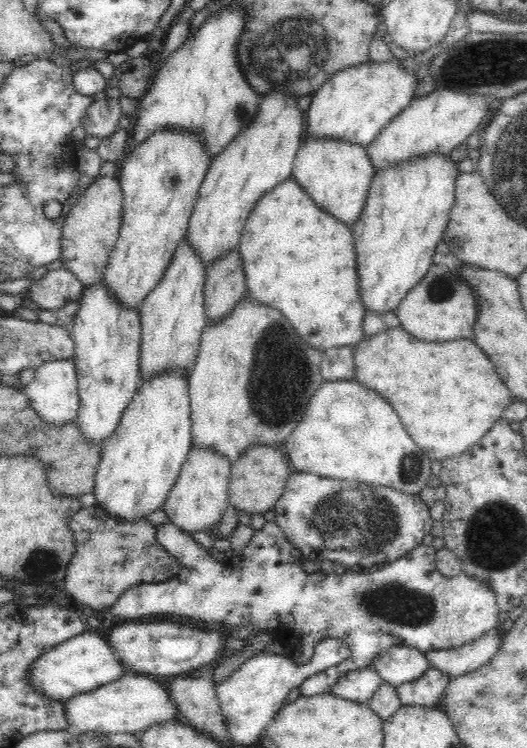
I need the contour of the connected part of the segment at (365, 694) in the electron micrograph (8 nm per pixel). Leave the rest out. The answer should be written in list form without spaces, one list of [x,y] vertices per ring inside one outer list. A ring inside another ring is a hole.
[[[366,667],[348,672],[344,677],[339,678],[338,682],[333,684],[331,694],[342,700],[364,704],[374,696],[382,683],[383,680],[376,670],[373,667]]]

